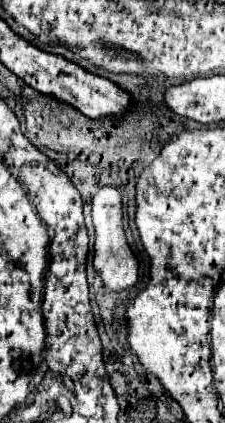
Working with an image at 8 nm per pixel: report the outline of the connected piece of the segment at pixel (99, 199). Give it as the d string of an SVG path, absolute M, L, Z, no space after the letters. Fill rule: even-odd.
M102 187L92 201L92 219L96 227L96 243L94 243L94 267L100 273L106 287L114 291L122 291L136 283L138 279L138 261L134 259L122 229L122 199L116 187Z

